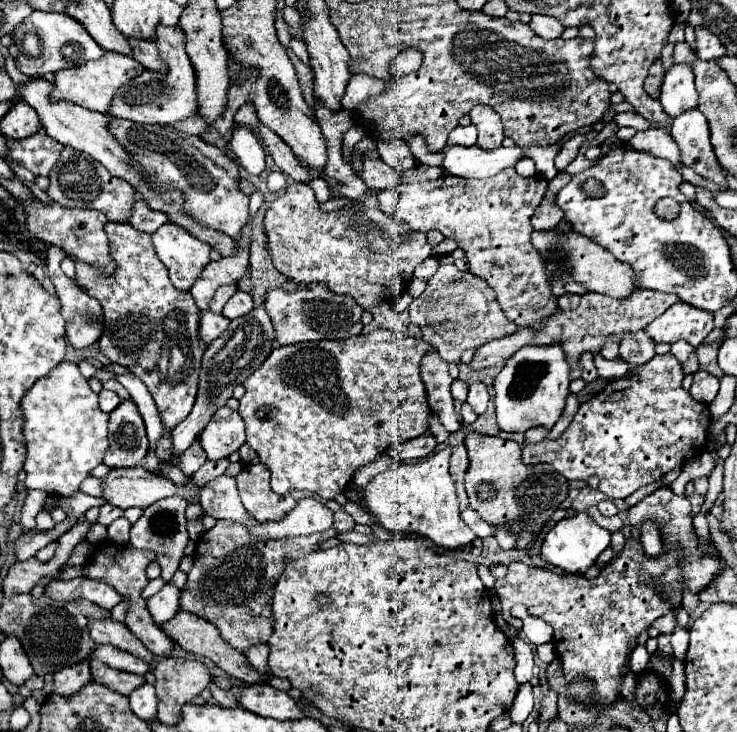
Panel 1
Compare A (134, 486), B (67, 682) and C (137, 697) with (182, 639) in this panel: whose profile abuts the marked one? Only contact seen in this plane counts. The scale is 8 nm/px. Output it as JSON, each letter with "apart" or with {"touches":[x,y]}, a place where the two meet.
{"A":"apart","B":"apart","C":"apart"}

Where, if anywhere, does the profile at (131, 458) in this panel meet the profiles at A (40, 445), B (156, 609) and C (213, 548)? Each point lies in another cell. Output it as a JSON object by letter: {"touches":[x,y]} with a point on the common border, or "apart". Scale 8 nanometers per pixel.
{"A":{"touches":[107,437]},"B":"apart","C":"apart"}

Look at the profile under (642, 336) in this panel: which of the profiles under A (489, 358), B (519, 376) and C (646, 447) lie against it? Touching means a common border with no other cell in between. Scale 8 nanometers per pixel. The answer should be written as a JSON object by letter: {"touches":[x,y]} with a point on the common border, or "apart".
{"A":{"touches":[633,331]},"B":"apart","C":{"touches":[642,363]}}

